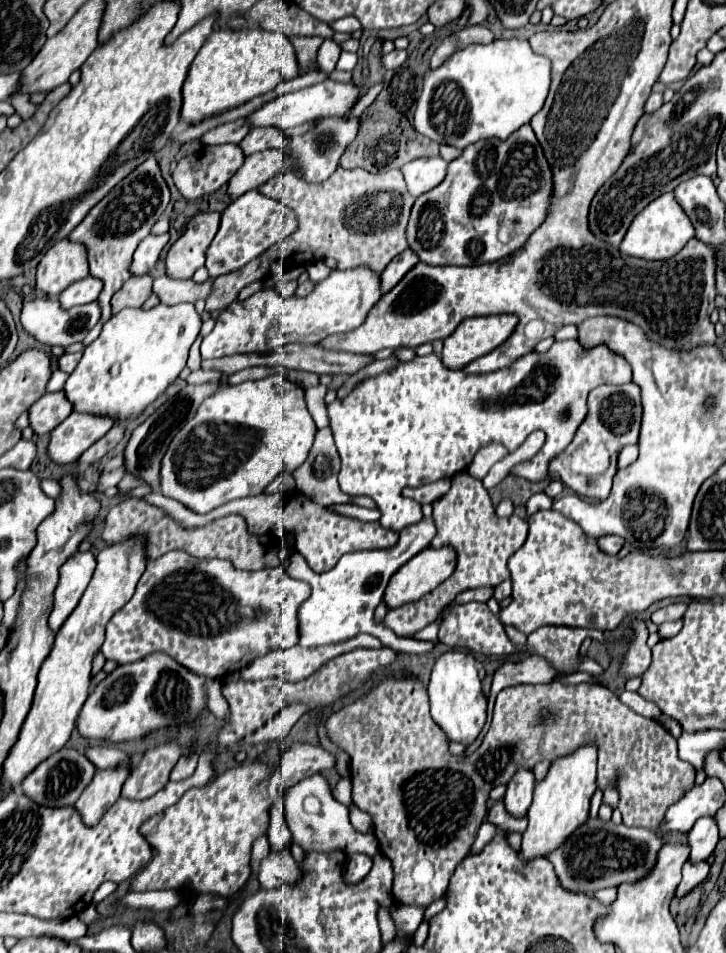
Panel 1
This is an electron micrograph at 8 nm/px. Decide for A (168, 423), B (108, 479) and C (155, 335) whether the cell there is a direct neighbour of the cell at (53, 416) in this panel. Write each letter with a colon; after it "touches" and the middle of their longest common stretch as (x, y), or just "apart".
A: apart
B: apart
C: touches (68, 399)

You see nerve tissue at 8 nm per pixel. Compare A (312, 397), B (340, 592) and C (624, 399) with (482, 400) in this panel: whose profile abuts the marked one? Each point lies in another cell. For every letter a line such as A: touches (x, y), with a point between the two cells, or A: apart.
A: touches (327, 415)
B: touches (411, 524)
C: touches (583, 420)

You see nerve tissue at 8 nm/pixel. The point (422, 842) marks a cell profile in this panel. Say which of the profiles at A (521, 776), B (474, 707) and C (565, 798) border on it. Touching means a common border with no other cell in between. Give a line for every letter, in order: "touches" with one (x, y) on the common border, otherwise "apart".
A: touches (515, 773)
B: touches (432, 717)
C: touches (596, 757)

